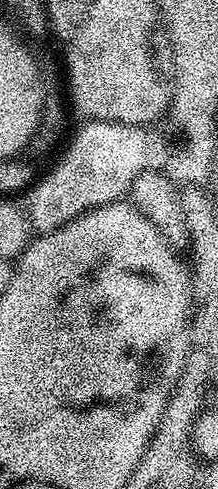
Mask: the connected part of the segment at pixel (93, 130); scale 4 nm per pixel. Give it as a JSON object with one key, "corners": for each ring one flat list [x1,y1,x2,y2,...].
{"corners":[[90,119,82,123,53,169,30,190,27,214,36,232,59,229,83,212,124,198,134,179,150,166,150,132,146,126]]}

